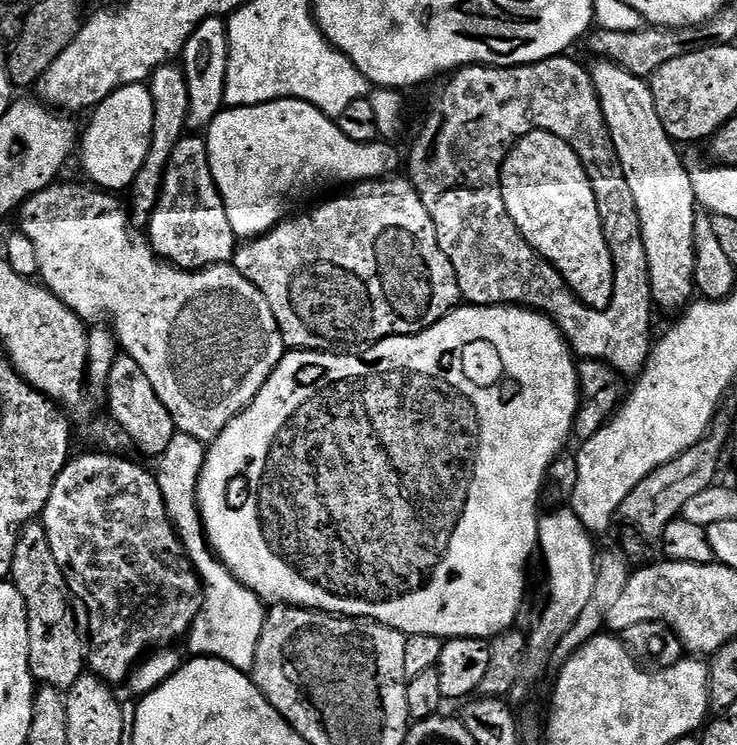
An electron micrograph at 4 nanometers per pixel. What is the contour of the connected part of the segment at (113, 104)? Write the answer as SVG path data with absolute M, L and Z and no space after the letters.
M147 83L142 84L121 84L118 90L114 90L101 104L96 105L91 113L92 121L88 124L88 129L82 132L82 148L84 144L84 172L89 176L91 183L97 189L107 190L112 194L120 194L120 191L131 189L134 178L138 174L138 170L142 170L142 162L146 162L146 154L150 150L150 142L152 141L152 131L154 130L154 98L150 98L150 90Z

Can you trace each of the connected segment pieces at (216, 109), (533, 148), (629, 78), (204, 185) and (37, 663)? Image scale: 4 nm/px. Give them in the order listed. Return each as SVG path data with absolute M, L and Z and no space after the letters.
M207 16L190 34L182 53L182 67L186 74L186 86L190 90L190 114L188 127L192 130L204 130L214 122L214 118L223 112L226 105L226 74L230 62L230 38L228 21L218 16Z
M552 132L526 133L504 160L503 170L500 172L500 185L503 188L503 202L506 203L507 213L513 218L526 242L562 274L564 281L571 286L572 292L583 304L595 312L605 312L612 304L618 279L613 254L606 242L601 212L598 210L596 190L573 148Z
M597 59L595 63L590 68L592 81L600 99L608 133L614 142L614 150L618 154L618 162L622 166L622 174L626 174L626 183L630 185L630 194L634 194L634 202L638 206L642 222L642 238L646 242L646 258L650 266L652 299L659 307L661 304L664 308L683 309L693 299L696 283L694 222L698 215L698 205L694 198L694 186L690 186L688 164L680 157L680 152L676 149L679 147L666 134L662 118L658 118L658 106L654 106L654 94L649 81L643 76L635 76L622 70L622 66L614 62Z
M188 134L174 146L166 166L160 201L146 225L146 239L161 260L185 272L213 268L235 257L238 238L226 218L226 206L210 170L208 141L203 135Z
M33 522L24 526L18 538L18 546L14 550L10 583L20 590L24 605L28 608L28 665L32 671L33 681L37 685L67 693L68 689L74 686L74 682L78 682L78 678L85 675L86 640L82 635L81 625L80 628L76 625L76 616L68 605L68 584L64 581L62 570L54 558L54 550L50 550L50 538L46 538L43 523Z

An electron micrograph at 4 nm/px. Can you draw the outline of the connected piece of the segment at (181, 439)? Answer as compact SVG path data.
M176 431L174 438L170 438L170 446L155 461L156 468L154 467L158 490L162 490L162 502L166 502L166 514L176 531L180 545L184 547L189 564L202 585L202 603L192 619L186 643L193 657L209 656L234 666L240 672L251 673L266 608L260 597L240 583L239 578L220 561L220 557L213 552L212 545L208 543L198 502L198 482L205 455L205 441Z

